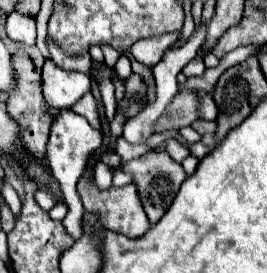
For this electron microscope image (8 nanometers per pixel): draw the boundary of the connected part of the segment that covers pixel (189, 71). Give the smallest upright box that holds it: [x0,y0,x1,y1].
[182,57,206,77]

